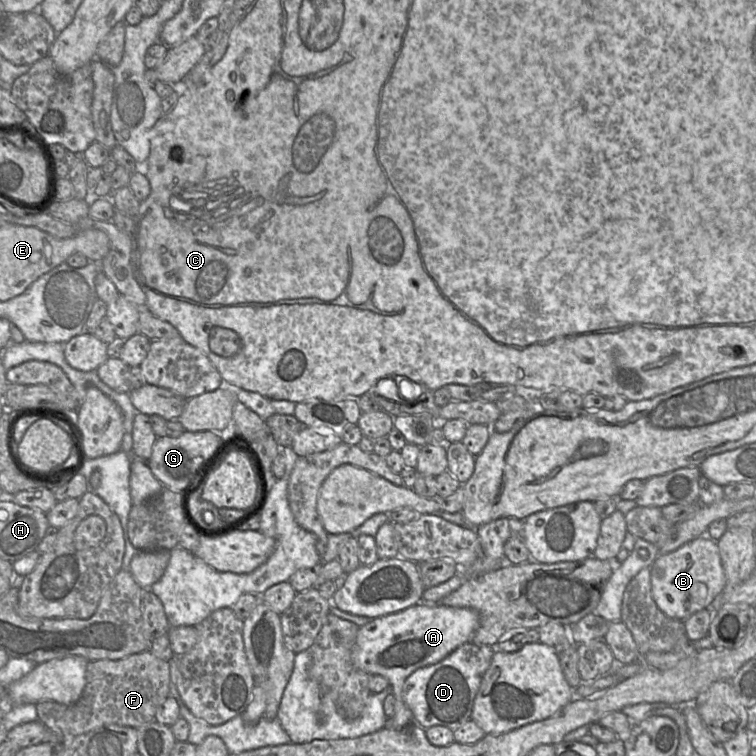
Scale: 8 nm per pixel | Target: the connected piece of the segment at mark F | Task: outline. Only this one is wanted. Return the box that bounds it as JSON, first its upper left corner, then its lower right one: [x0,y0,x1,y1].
[36,650,170,739]

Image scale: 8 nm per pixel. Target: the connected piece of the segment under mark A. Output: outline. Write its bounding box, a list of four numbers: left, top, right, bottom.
[352,601,479,729]

